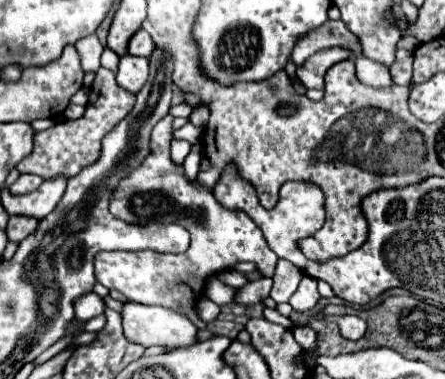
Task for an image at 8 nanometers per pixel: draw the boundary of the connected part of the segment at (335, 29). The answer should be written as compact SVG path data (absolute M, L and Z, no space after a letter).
M327 19L327 23L323 23L321 27L315 27L313 31L309 31L297 39L291 57L293 57L295 65L301 65L307 57L311 57L313 53L327 49L327 47L343 47L343 49L351 51L353 57L363 55L359 39L351 31L347 35L345 23L341 19L337 19L337 21Z

